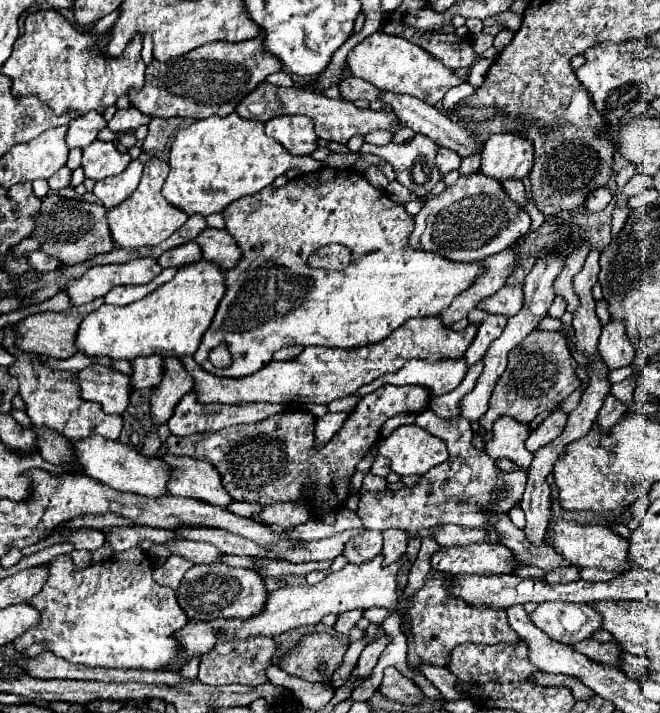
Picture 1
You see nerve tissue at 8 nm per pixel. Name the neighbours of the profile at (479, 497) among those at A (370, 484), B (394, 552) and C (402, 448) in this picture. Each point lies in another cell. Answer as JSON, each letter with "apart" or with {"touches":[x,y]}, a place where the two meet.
{"A":{"touches":[373,491]},"B":{"touches":[397,528]},"C":{"touches":[440,439]}}

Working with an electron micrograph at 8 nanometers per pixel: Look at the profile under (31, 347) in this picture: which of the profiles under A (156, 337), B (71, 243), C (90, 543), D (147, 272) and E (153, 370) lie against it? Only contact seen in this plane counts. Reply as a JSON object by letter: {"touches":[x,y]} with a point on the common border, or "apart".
{"A":{"touches":[80,324]},"B":"apart","C":"apart","D":{"touches":[88,302]},"E":"apart"}

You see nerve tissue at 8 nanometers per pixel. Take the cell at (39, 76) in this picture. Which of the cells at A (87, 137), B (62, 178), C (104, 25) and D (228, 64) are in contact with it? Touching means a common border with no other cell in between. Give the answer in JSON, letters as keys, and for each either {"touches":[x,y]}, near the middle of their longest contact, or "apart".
{"A":{"touches":[93,110]},"B":"apart","C":{"touches":[96,33]},"D":{"touches":[143,83]}}

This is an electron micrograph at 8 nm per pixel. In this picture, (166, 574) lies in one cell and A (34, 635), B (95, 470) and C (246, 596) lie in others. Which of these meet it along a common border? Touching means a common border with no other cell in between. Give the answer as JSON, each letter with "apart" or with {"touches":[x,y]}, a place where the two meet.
{"A":{"touches":[159,583]},"B":"apart","C":{"touches":[183,575]}}

